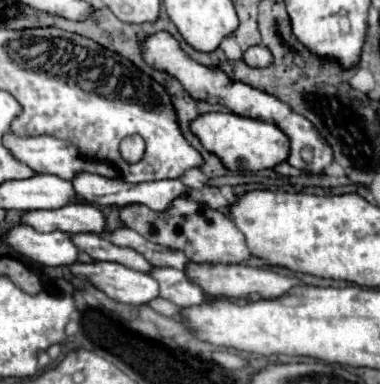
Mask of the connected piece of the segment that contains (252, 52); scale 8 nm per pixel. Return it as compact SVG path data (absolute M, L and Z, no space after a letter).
M250 47L244 51L244 57L242 61L248 65L248 67L268 67L272 63L272 55L266 47Z

